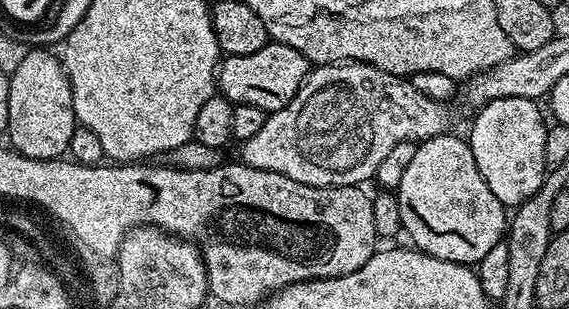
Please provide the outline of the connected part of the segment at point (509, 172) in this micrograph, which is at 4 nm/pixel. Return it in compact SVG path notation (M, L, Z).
M516 97L493 99L476 112L479 114L471 125L469 144L473 159L477 159L477 171L481 171L481 179L489 183L489 191L493 191L493 195L497 195L505 207L517 207L529 199L529 195L541 188L548 172L545 163L545 135L549 125L543 122L539 105L538 100Z

